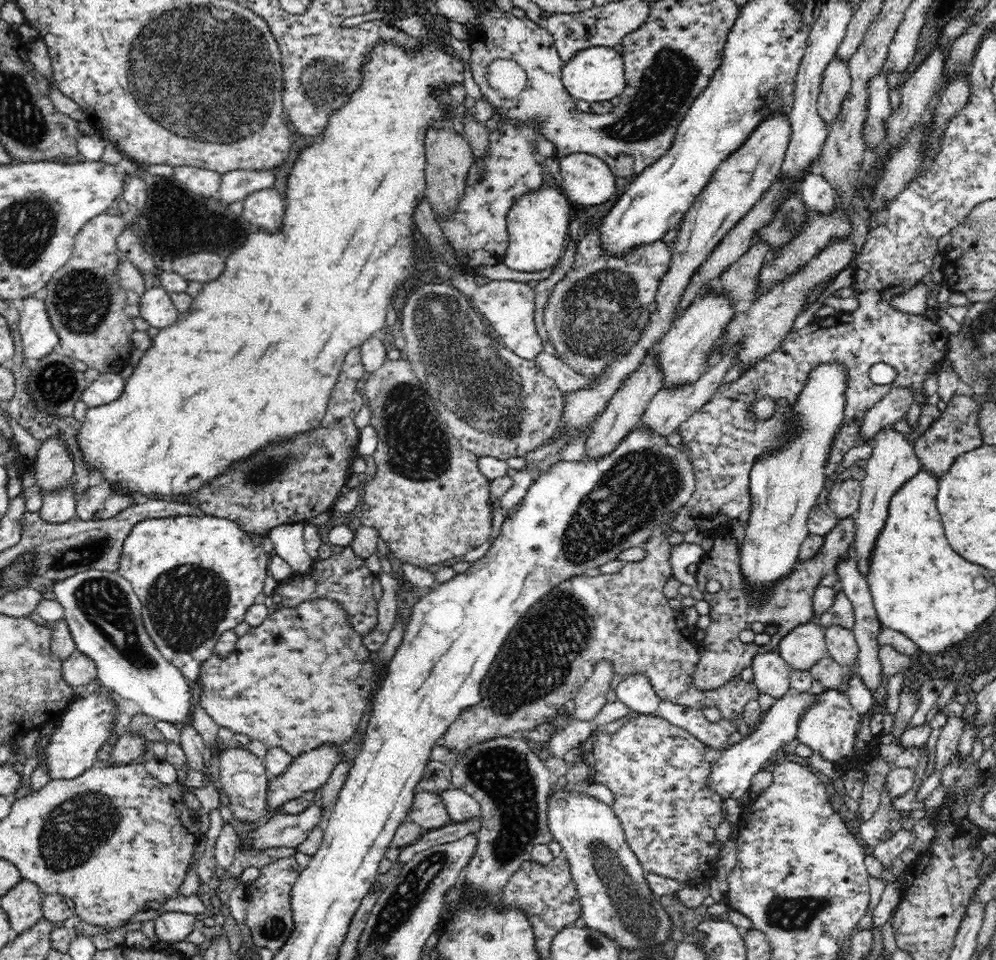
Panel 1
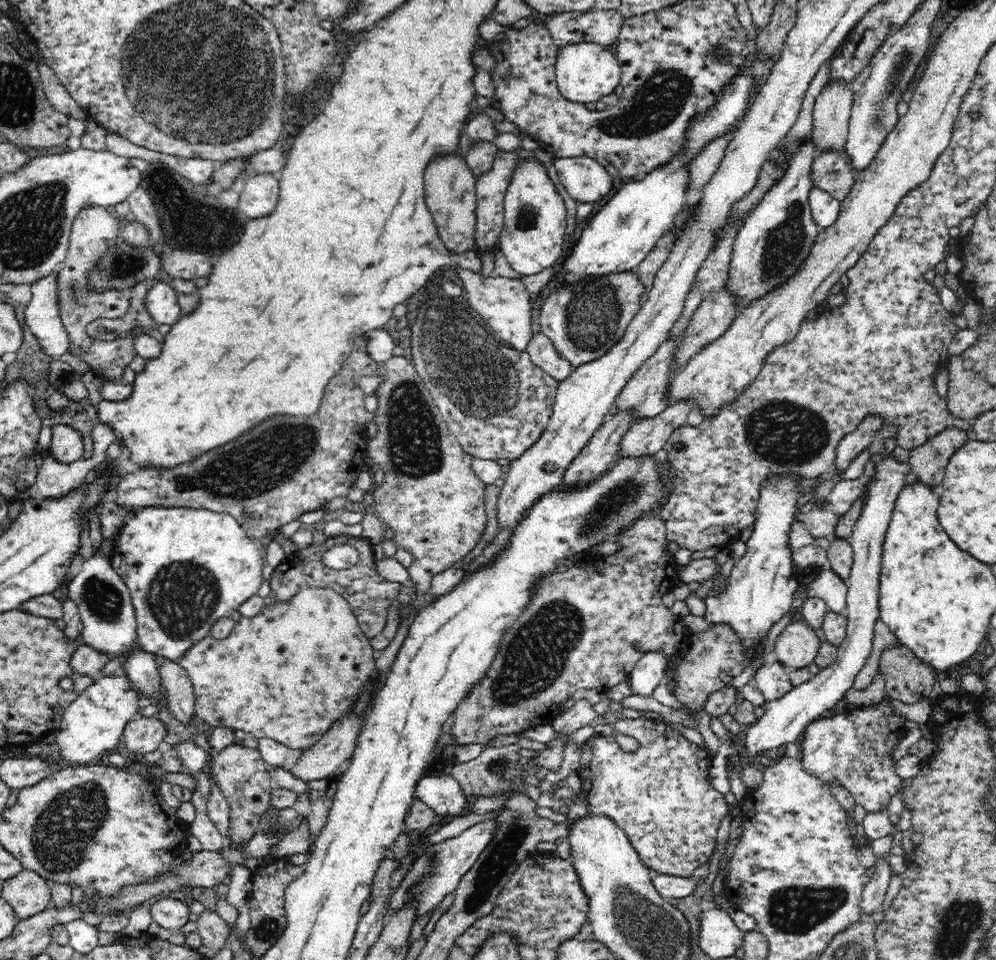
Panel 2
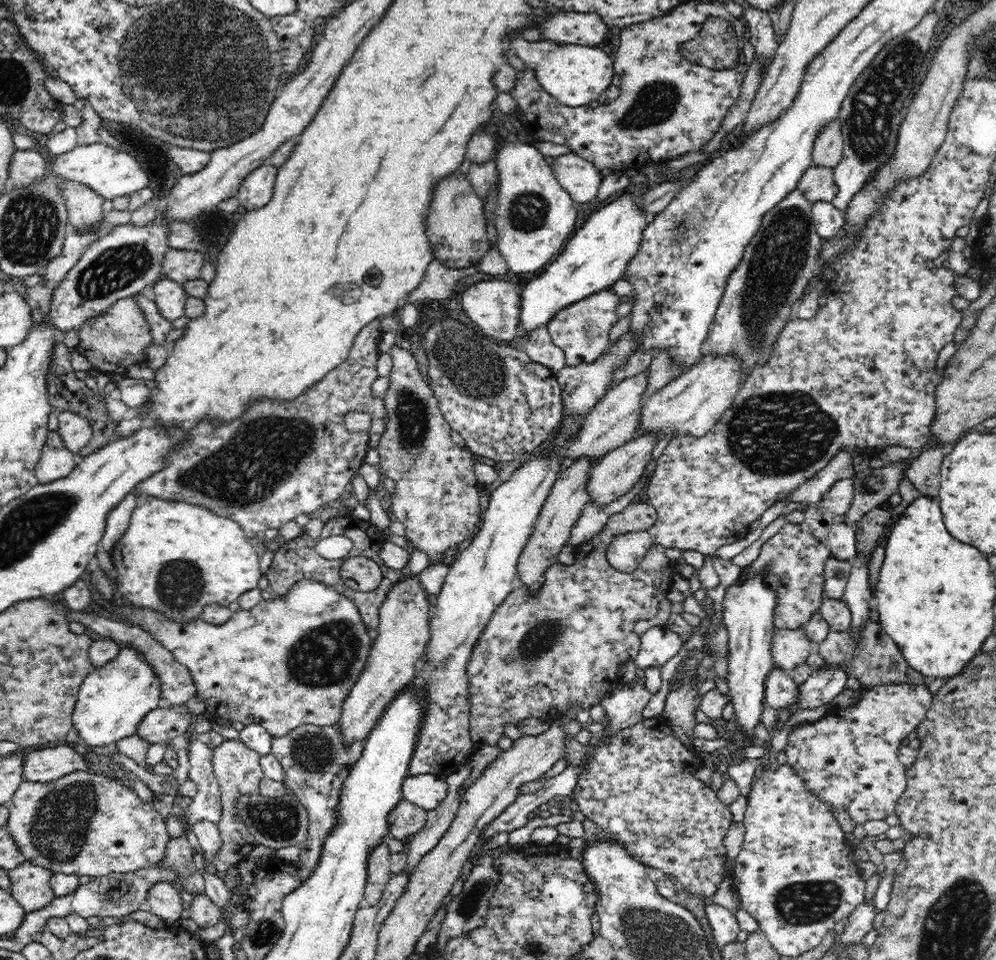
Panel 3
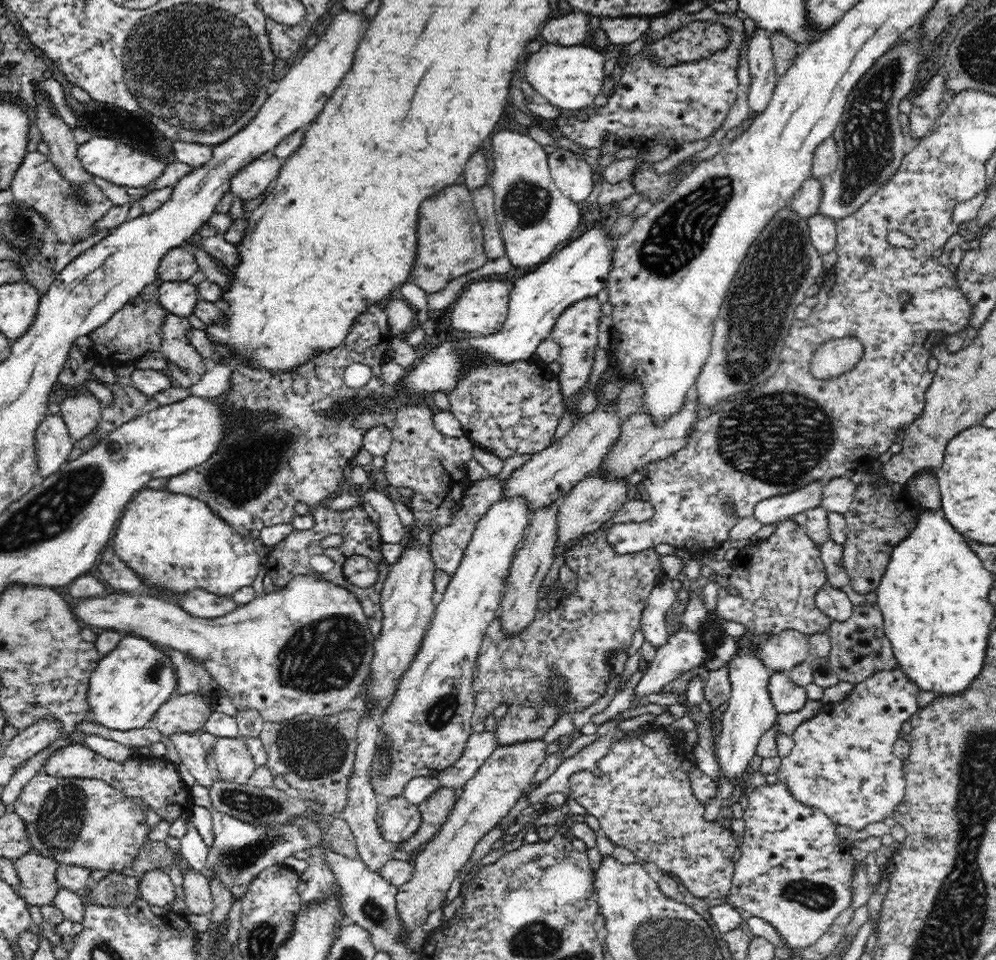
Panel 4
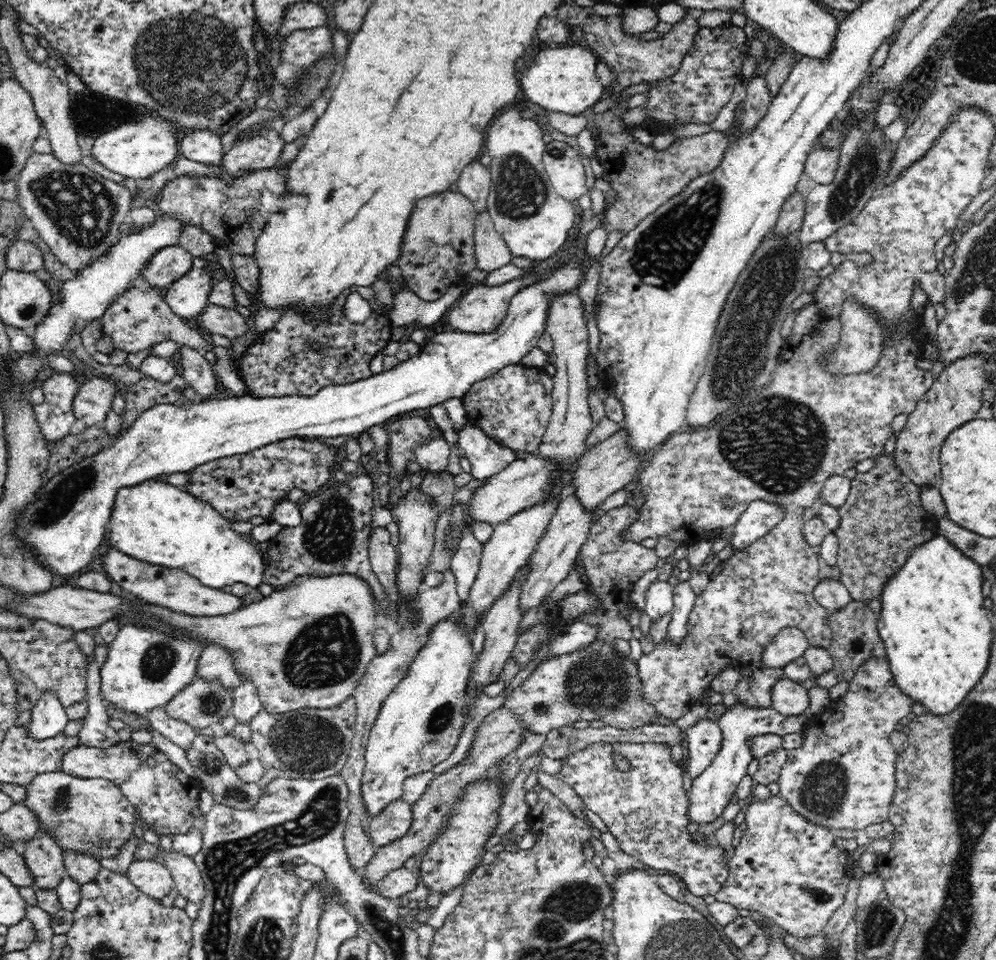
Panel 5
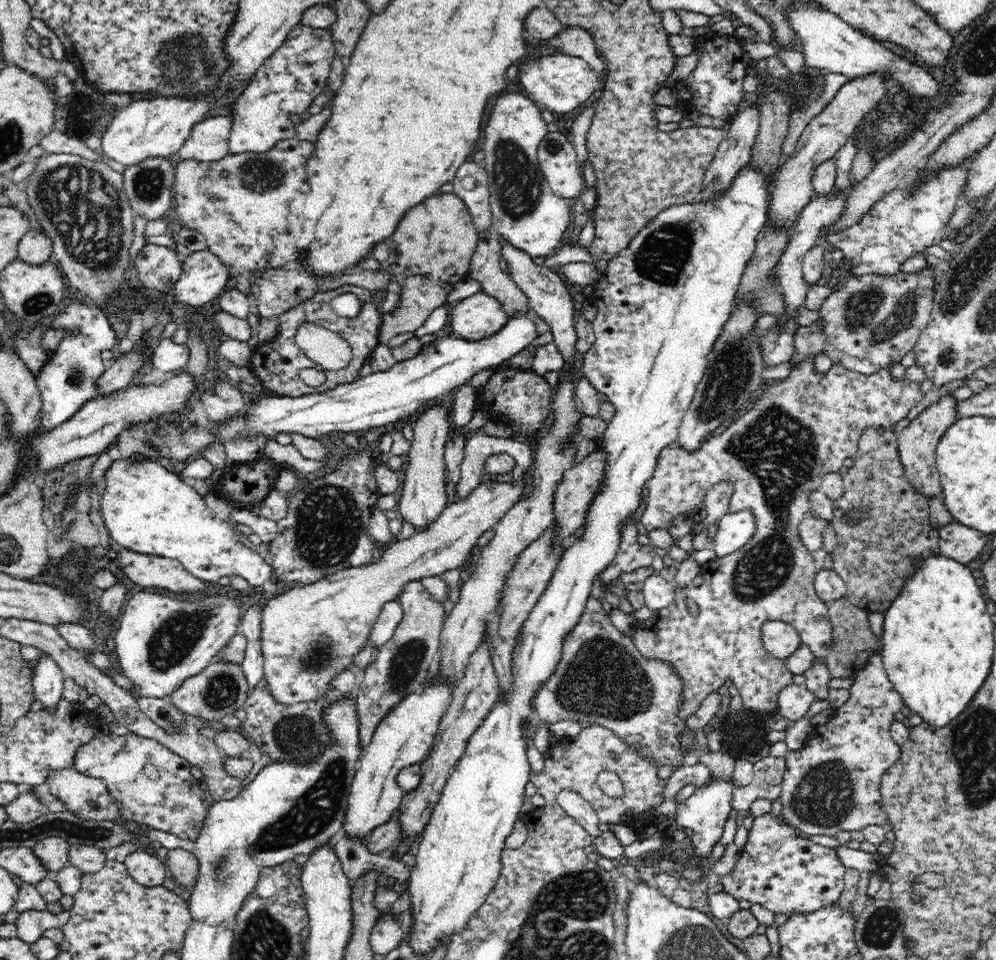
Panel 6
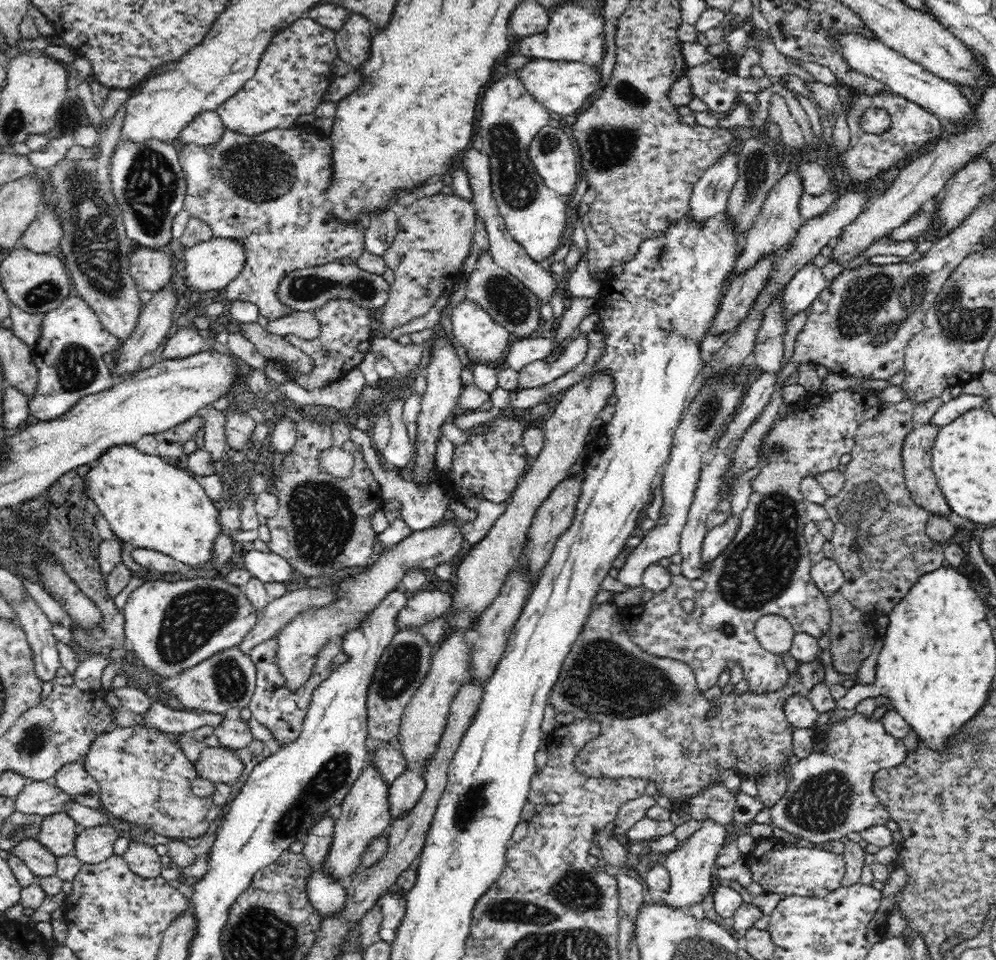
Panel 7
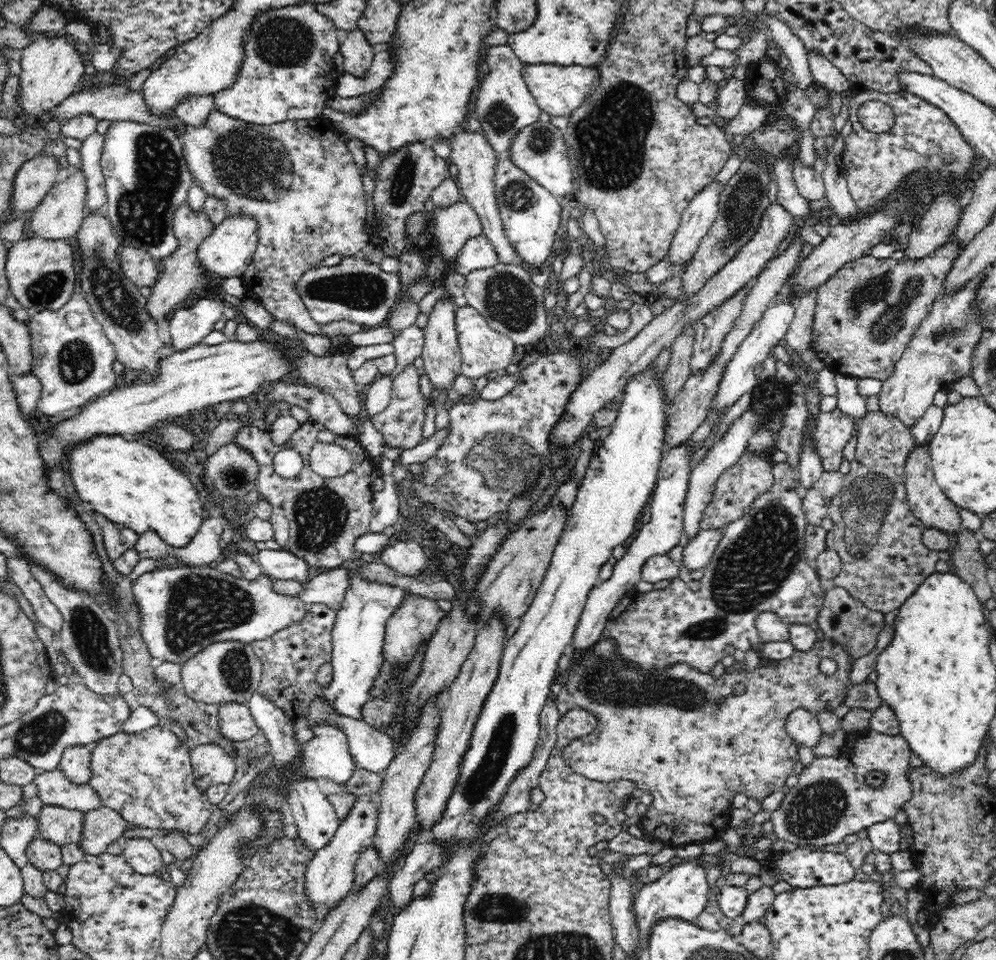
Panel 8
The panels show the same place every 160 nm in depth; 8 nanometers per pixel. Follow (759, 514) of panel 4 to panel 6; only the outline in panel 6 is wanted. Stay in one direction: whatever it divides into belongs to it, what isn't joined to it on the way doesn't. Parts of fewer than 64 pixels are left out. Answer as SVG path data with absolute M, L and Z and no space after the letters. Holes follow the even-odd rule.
M750 509L726 514L718 524L718 530L711 548L718 557L736 552L744 546L756 531L755 518Z

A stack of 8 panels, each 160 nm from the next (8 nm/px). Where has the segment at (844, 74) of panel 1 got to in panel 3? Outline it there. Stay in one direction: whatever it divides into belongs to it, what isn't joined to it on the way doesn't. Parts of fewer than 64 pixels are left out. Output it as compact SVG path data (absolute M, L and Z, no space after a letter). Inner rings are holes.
M832 120L831 124L823 126L822 132L816 137L813 146L813 164L833 169L843 155L843 138L840 121Z

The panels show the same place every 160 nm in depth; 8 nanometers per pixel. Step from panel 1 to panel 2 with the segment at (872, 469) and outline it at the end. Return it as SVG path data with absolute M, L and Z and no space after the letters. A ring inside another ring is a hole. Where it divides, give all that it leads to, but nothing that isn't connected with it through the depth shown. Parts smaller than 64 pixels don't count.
M885 453L885 458L875 464L875 474L867 481L867 497L862 513L848 540L853 548L853 564L848 576L846 606L841 612L847 620L847 633L837 648L836 660L830 666L820 667L817 675L812 676L808 682L793 687L782 698L765 702L764 715L746 730L744 746L734 758L736 767L727 769L728 781L732 793L736 795L736 803L740 804L745 800L748 792L741 778L742 771L761 762L765 751L794 743L798 736L803 735L810 722L830 710L838 700L842 700L847 690L852 687L856 674L866 664L872 652L874 624L879 618L879 580L885 534L899 492L906 486L908 478L913 479L909 463L896 459L894 455Z

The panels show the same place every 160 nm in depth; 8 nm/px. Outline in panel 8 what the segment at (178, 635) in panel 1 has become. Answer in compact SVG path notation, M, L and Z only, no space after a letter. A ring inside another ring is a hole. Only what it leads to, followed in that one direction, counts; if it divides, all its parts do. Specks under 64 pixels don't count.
M100 434L93 435L92 438L86 439L85 442L78 442L76 446L72 446L72 450L68 450L68 461L66 469L70 472L72 477L72 484L74 485L75 492L81 501L92 504L92 508L98 514L104 515L108 520L130 527L130 530L135 530L139 535L144 534L151 530L157 532L159 537L169 546L173 548L184 548L186 544L190 544L190 540L196 536L196 532L200 530L200 526L204 522L202 515L204 514L203 505L200 501L199 487L193 481L192 477L184 475L178 465L176 465L170 457L160 452L156 447L151 446L142 439L129 439L119 434ZM284 549L257 550L253 553L255 561L262 567L263 574L272 580L296 580L308 582L310 567L303 558Z

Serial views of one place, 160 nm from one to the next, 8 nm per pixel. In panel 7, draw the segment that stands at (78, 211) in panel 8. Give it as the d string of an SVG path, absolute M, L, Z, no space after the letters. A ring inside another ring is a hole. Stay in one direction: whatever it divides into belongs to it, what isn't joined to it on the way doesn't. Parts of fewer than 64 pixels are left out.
M53 203L46 204L48 208L45 213L32 220L20 238L20 244L36 254L45 254L46 251L54 250L60 245L64 236L61 220L55 213L55 206Z

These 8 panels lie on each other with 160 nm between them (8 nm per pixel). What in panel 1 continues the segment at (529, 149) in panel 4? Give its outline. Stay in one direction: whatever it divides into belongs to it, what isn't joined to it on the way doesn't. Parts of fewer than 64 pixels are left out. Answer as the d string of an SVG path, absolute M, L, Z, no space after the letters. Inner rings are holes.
M543 185L522 194L508 210L509 246L502 263L514 271L528 274L544 271L558 263L566 250L571 205L561 189L547 187Z

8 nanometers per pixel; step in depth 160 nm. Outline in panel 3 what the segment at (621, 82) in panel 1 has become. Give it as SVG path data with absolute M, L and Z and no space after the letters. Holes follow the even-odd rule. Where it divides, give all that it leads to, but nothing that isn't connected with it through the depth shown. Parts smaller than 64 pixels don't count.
M514 38L509 42L509 46L518 58L524 61L525 66L532 69L541 88L566 106L588 105L592 100L598 99L600 94L612 84L612 76L615 74L614 60L608 53L608 46L562 44L543 39L530 42L522 38Z

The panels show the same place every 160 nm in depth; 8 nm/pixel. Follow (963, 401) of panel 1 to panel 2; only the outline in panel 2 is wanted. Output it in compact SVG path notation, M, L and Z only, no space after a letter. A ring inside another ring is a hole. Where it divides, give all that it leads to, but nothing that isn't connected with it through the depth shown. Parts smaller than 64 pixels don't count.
M948 426L923 445L909 449L911 476L929 487L940 486L950 457L960 446L972 440L966 429Z

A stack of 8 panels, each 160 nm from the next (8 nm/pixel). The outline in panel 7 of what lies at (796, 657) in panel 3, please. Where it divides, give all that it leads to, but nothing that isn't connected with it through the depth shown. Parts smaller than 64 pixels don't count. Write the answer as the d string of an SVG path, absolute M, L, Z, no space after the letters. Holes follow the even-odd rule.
M764 615L755 622L759 643L772 654L788 653L794 634L791 622L782 616Z

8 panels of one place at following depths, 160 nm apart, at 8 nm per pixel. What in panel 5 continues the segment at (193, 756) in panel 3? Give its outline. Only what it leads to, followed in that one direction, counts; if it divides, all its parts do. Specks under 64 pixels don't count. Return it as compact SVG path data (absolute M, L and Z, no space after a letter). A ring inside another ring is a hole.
M166 704L152 708L147 715L150 726L160 733L161 738L168 738L176 746L188 751L192 747L196 735L196 730L184 720L174 720L170 714L166 713Z

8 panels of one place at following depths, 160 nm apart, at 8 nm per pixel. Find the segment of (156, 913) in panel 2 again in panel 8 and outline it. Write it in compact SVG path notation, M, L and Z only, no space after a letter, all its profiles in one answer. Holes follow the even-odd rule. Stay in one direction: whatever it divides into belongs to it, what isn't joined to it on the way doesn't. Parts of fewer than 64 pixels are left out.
M129 838L122 841L123 858L138 874L156 875L164 863L161 851L152 844L150 839Z

